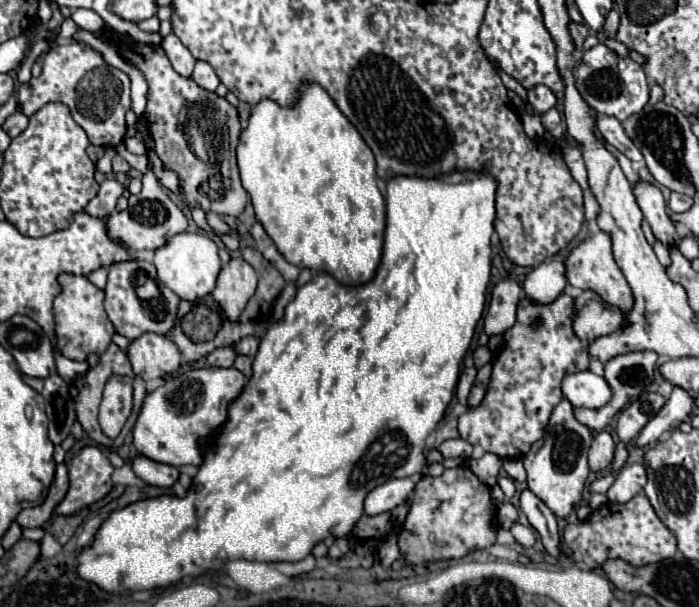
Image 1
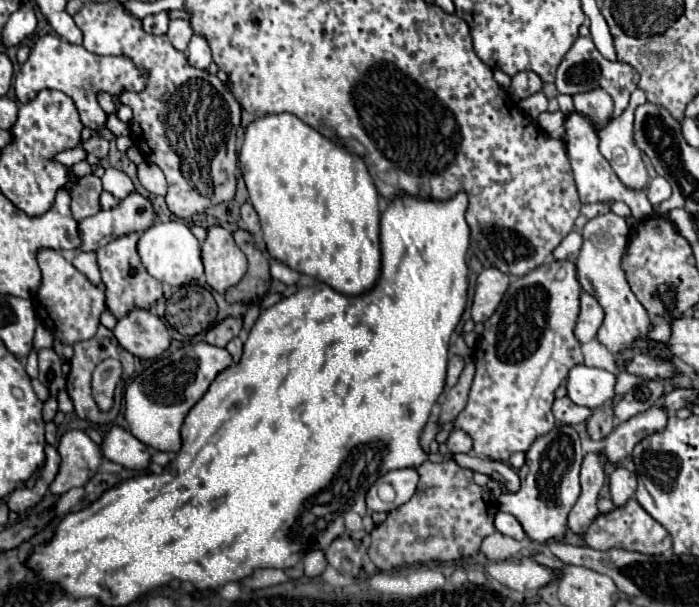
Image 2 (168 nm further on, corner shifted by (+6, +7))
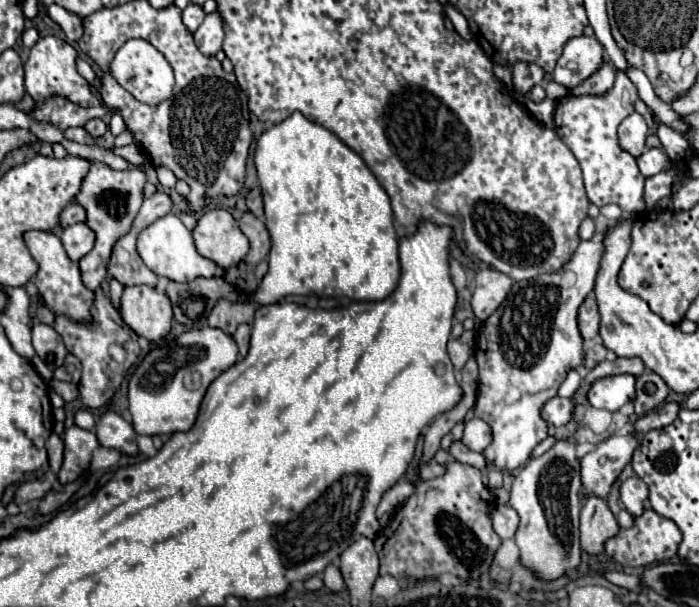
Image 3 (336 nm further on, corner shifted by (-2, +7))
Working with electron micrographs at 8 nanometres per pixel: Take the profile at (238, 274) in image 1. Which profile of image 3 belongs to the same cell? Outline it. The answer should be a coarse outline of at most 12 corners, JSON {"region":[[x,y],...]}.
{"region":[[228,210],[198,218],[192,236],[198,252],[224,270],[248,252]]}

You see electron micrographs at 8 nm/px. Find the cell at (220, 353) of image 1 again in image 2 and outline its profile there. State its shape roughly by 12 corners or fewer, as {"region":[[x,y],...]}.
{"region":[[226,318],[204,340],[224,348],[242,330],[242,318]]}

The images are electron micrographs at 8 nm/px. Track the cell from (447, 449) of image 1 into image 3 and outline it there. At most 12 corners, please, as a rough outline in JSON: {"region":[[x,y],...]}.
{"region":[[484,420],[466,422],[462,442],[482,452],[492,442]]}

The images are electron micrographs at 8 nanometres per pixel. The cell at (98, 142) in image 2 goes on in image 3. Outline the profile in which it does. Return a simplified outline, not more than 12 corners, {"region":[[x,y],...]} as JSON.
{"region":[[66,128],[64,136],[80,144],[92,144],[84,128]]}

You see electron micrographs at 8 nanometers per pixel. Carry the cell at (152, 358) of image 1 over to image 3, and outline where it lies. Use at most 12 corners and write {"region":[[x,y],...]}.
{"region":[[126,286],[120,314],[138,336],[164,338],[172,304],[152,286]]}

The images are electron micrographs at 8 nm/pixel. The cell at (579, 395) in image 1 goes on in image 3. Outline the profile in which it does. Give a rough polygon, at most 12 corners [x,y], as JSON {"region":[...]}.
{"region":[[634,376],[600,378],[588,392],[594,408],[618,412],[634,400]]}

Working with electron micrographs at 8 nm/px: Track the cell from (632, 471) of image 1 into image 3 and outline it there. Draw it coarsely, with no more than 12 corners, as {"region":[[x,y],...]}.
{"region":[[638,476],[620,486],[620,500],[632,516],[648,504],[648,486]]}

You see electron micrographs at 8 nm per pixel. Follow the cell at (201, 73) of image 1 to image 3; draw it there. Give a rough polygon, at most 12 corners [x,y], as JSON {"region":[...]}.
{"region":[[206,14],[194,32],[198,50],[214,56],[222,48],[224,22]]}

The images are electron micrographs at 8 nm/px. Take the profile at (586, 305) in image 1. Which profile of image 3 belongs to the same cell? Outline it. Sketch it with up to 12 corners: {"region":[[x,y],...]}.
{"region":[[590,294],[578,310],[584,340],[598,336],[600,314]]}

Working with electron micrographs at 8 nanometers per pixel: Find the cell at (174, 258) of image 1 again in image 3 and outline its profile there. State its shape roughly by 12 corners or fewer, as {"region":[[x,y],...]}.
{"region":[[176,214],[146,226],[136,240],[158,276],[190,282],[224,270],[200,256]]}

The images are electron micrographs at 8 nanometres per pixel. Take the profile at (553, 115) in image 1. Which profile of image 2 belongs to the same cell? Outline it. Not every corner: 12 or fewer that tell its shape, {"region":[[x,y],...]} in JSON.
{"region":[[544,92],[522,100],[526,116],[538,118],[548,110]]}

